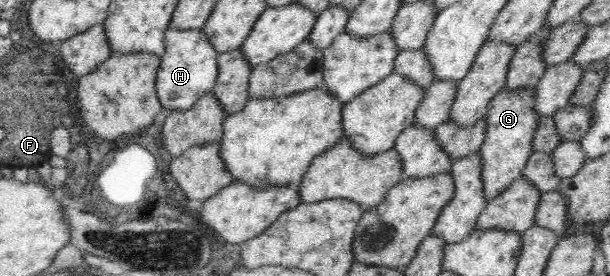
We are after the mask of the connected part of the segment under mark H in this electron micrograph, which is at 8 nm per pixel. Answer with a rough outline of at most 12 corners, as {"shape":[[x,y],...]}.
{"shape":[[169,28],[156,78],[162,107],[186,111],[218,81],[202,28]]}

